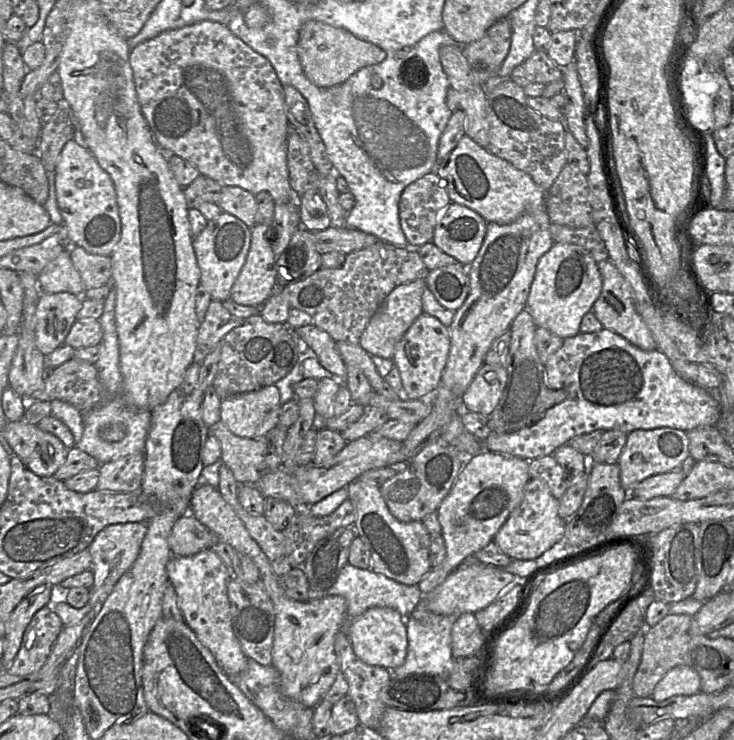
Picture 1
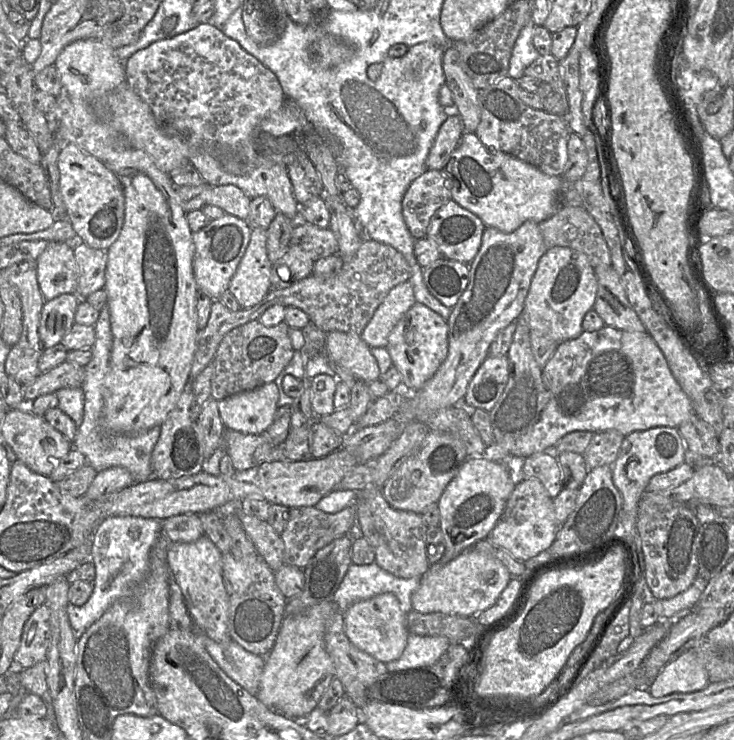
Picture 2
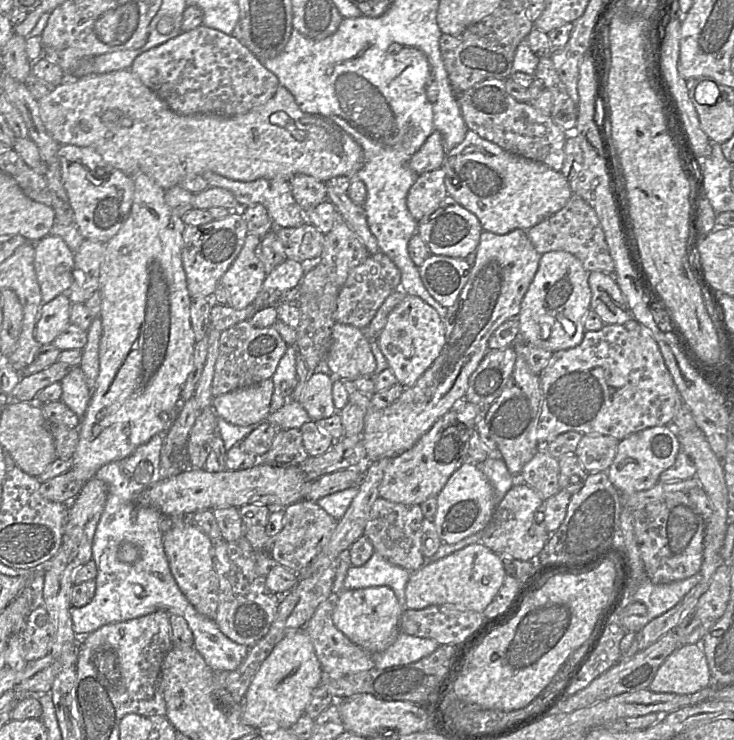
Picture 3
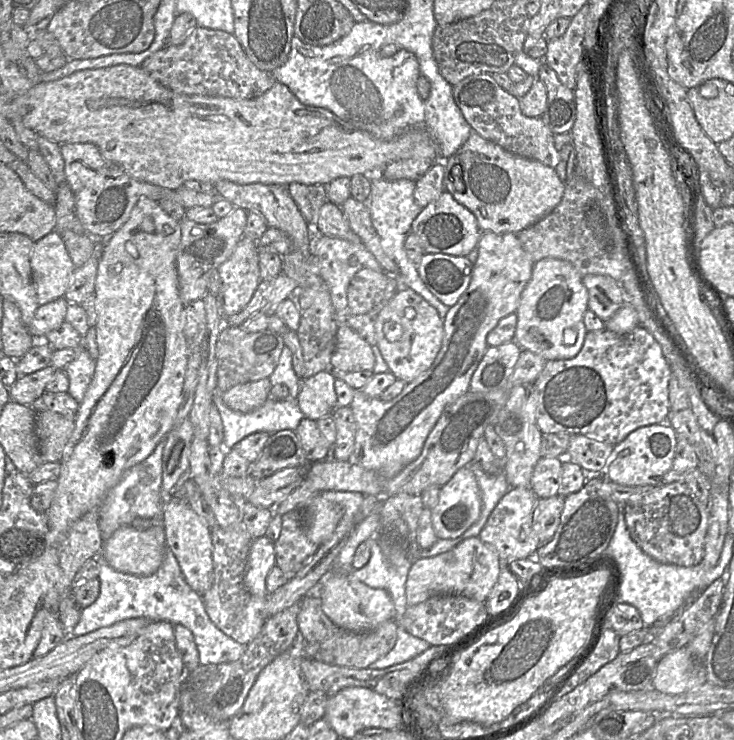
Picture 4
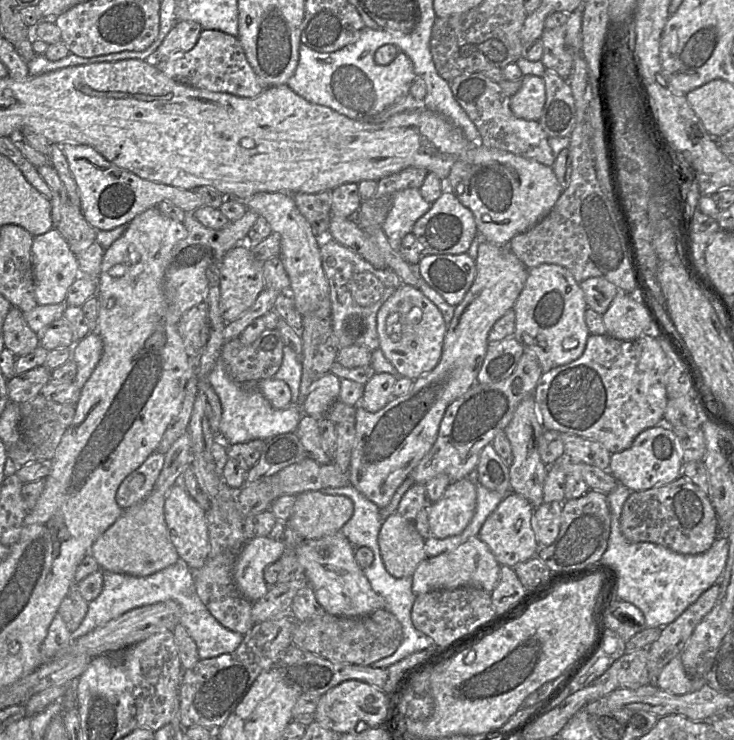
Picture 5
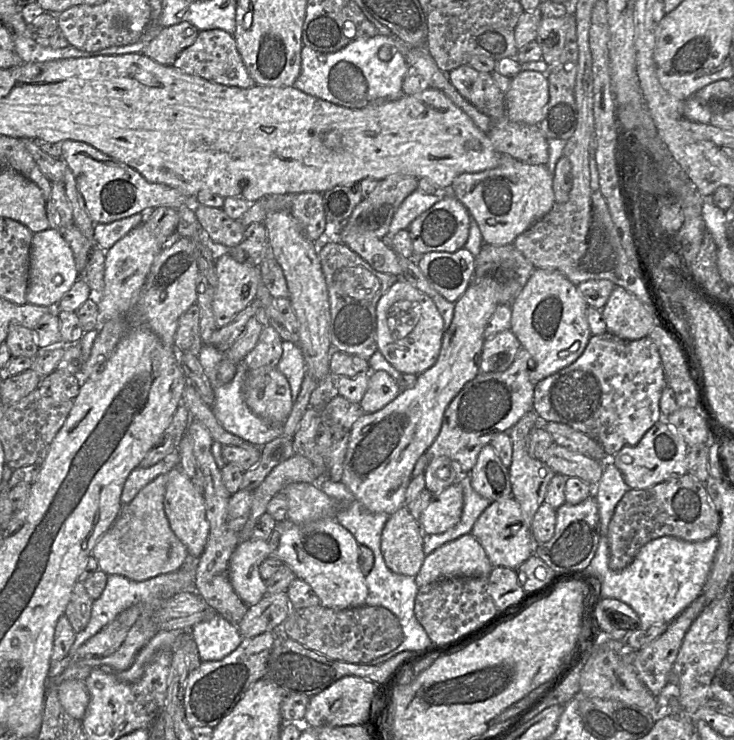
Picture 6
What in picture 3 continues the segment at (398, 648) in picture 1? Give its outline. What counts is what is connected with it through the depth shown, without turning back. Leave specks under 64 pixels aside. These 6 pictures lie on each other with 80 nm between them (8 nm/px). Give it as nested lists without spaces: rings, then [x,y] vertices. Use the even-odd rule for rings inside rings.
[[[387,586],[342,590],[334,601],[332,619],[335,626],[354,644],[372,654],[384,652],[394,644],[401,632],[403,611],[394,591]]]

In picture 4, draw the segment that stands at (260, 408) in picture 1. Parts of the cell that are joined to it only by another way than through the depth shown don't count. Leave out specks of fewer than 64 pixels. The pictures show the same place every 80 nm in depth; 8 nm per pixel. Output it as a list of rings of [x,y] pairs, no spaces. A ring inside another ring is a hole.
[[[269,378],[237,384],[221,394],[223,402],[230,409],[249,413],[262,406],[270,397]]]

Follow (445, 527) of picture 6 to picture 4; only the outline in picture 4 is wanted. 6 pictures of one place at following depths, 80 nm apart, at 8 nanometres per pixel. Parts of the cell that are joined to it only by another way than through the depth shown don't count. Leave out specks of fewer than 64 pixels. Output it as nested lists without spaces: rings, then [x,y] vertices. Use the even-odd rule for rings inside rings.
[[[469,466],[461,467],[440,488],[438,497],[438,503],[431,509],[432,526],[438,539],[457,538],[479,519],[480,489]]]

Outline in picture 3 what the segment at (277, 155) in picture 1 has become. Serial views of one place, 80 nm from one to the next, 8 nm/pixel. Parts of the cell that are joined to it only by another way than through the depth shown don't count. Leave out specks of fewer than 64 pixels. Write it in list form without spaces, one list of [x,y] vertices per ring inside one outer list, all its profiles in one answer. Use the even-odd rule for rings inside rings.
[[[204,25],[141,53],[130,70],[179,115],[245,114],[264,105],[280,86],[278,78],[238,39]],[[204,172],[202,177],[206,180],[209,187],[224,188],[231,192],[241,208],[253,204],[263,205],[273,221],[274,228],[299,227],[308,222],[306,214],[292,195],[289,180],[260,178],[251,182],[242,182],[228,179],[213,172]]]

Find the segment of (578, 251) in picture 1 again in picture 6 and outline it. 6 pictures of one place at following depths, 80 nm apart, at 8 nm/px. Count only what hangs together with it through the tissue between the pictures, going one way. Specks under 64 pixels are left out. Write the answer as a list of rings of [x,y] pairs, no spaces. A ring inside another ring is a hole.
[[[541,268],[534,270],[527,284],[513,301],[511,316],[511,331],[531,356],[528,360],[529,378],[534,385],[566,368],[582,355],[592,335],[587,321],[587,308],[588,305],[577,285],[562,273]]]

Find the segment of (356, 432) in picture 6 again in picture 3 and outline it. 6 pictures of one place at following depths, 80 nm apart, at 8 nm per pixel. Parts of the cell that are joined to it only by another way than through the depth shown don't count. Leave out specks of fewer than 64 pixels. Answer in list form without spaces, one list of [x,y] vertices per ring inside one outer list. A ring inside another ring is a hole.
[[[515,229],[504,235],[483,230],[468,282],[454,305],[448,308],[448,313],[444,318],[445,343],[441,353],[416,383],[412,387],[405,388],[400,397],[390,406],[384,409],[373,408],[370,395],[360,392],[352,380],[341,379],[336,375],[336,380],[341,380],[344,384],[349,401],[365,412],[361,437],[366,449],[367,463],[381,458],[392,458],[410,450],[455,403],[465,398],[469,378],[489,350],[488,342],[491,335],[505,321],[518,317],[522,299],[537,272],[541,256],[542,254],[538,253],[530,242],[527,230]]]

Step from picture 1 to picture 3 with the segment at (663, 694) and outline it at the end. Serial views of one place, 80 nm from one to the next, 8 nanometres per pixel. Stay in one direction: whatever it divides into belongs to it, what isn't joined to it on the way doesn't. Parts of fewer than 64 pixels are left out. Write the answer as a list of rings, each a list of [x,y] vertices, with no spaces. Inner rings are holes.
[[[686,644],[672,652],[658,668],[649,688],[656,693],[687,695],[711,685],[711,675],[700,644]]]

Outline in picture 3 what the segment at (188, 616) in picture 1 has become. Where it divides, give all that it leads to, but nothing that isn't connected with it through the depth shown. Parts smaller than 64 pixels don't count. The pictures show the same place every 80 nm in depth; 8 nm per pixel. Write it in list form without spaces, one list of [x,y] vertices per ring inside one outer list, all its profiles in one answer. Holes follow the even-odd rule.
[[[171,516],[174,518],[172,527],[164,533],[163,545],[171,573],[188,601],[202,615],[214,621],[219,605],[219,579],[214,566],[213,541],[199,529],[187,516]]]

